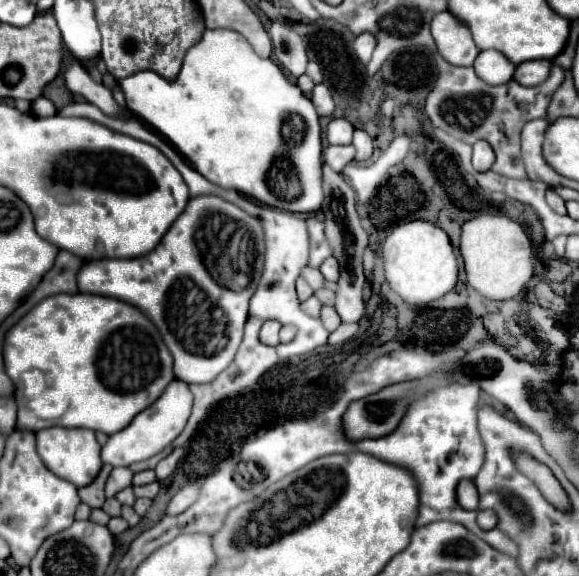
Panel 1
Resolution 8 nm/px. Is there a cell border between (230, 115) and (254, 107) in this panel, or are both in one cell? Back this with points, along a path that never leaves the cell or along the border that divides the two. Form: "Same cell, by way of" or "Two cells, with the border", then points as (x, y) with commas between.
Same cell, by way of (250, 118)

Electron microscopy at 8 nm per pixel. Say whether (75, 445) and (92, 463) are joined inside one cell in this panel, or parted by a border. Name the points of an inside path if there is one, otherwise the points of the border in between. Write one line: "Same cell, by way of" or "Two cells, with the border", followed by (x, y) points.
Same cell, by way of (84, 456)

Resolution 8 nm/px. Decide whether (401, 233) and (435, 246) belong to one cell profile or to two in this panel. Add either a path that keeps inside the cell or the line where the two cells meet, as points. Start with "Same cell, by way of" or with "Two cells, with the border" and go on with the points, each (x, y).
Same cell, by way of (418, 246)

